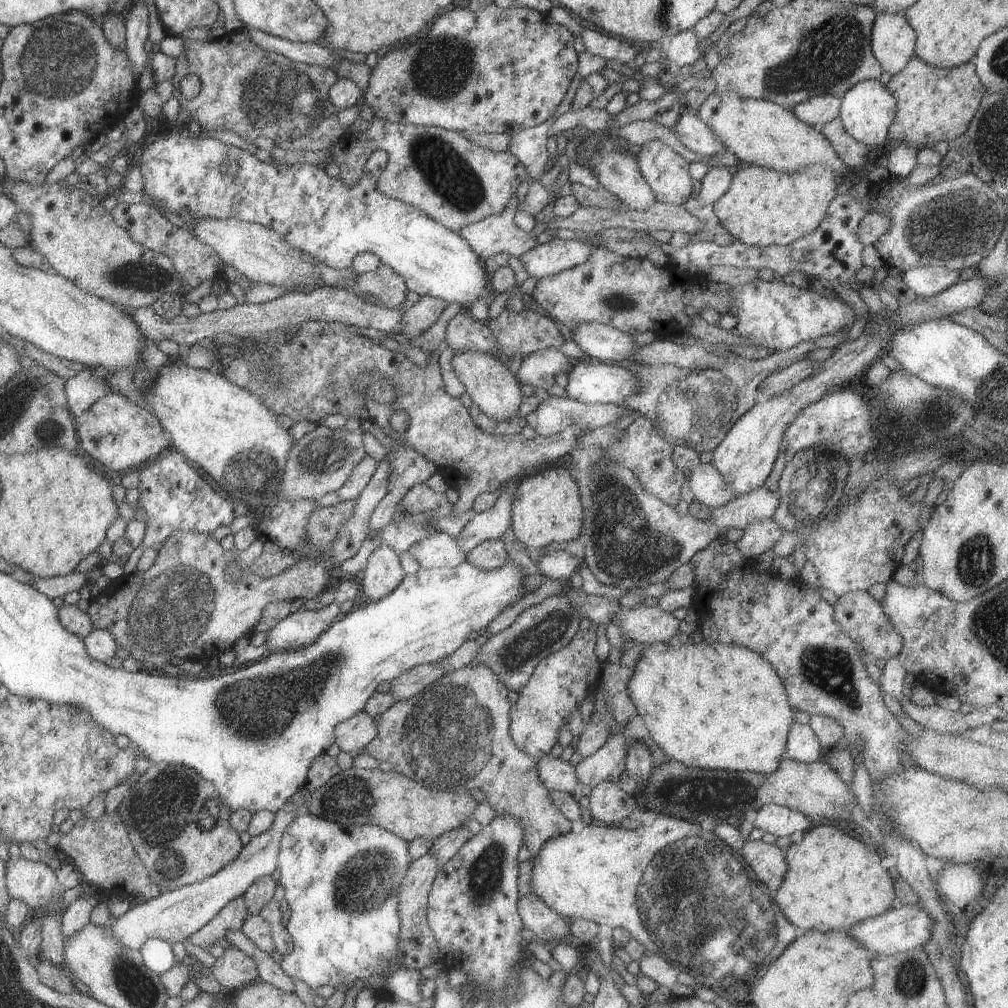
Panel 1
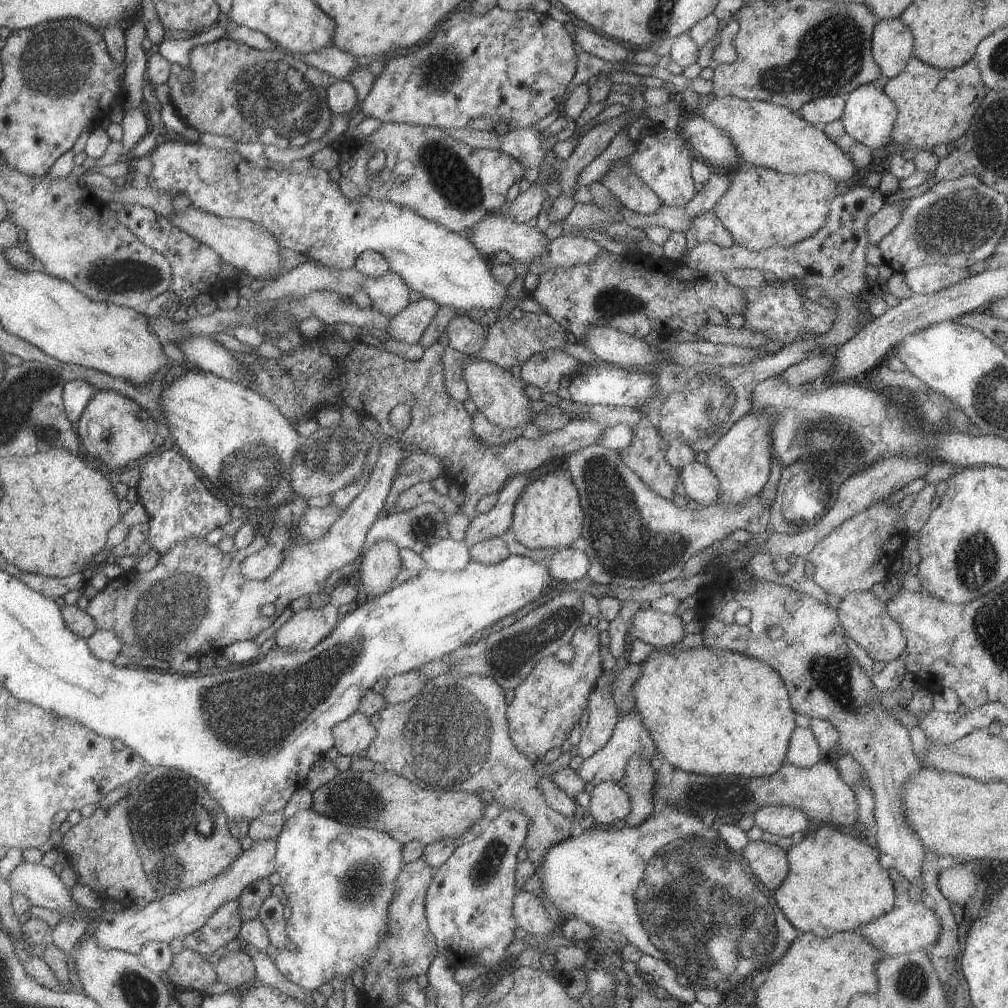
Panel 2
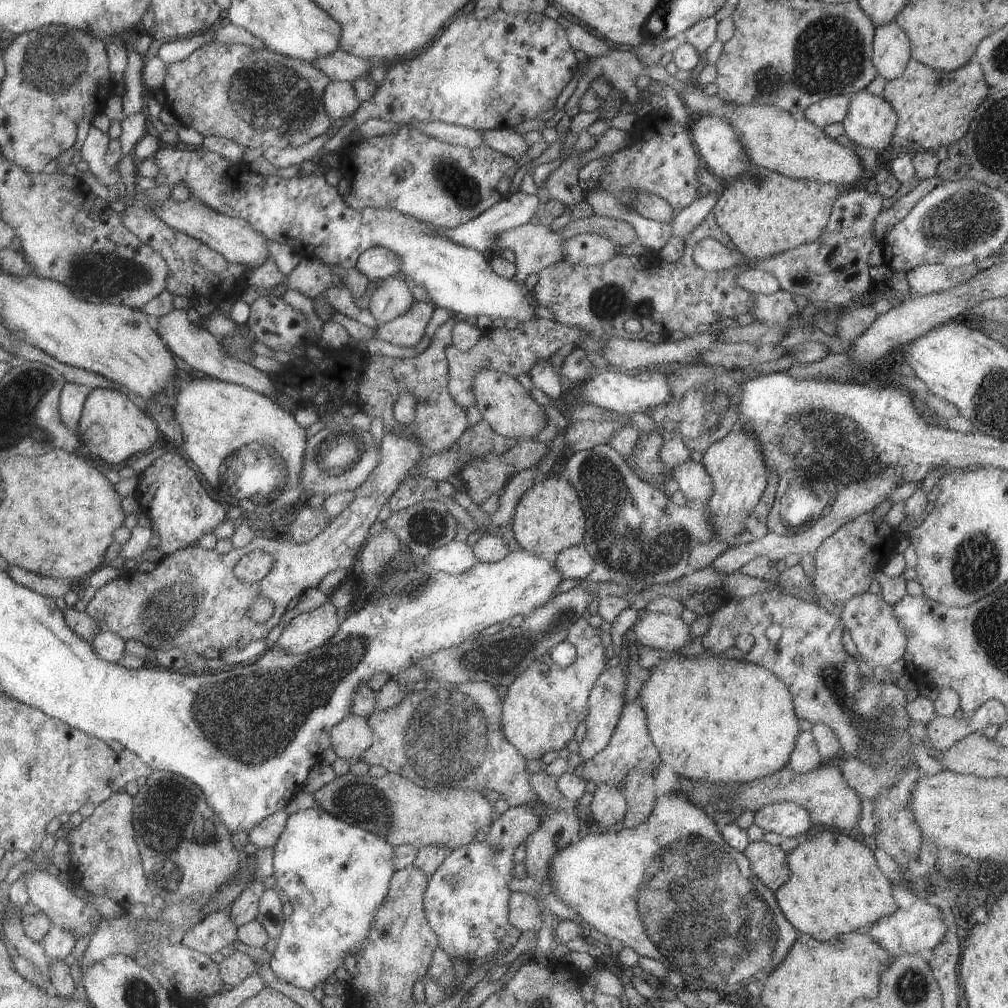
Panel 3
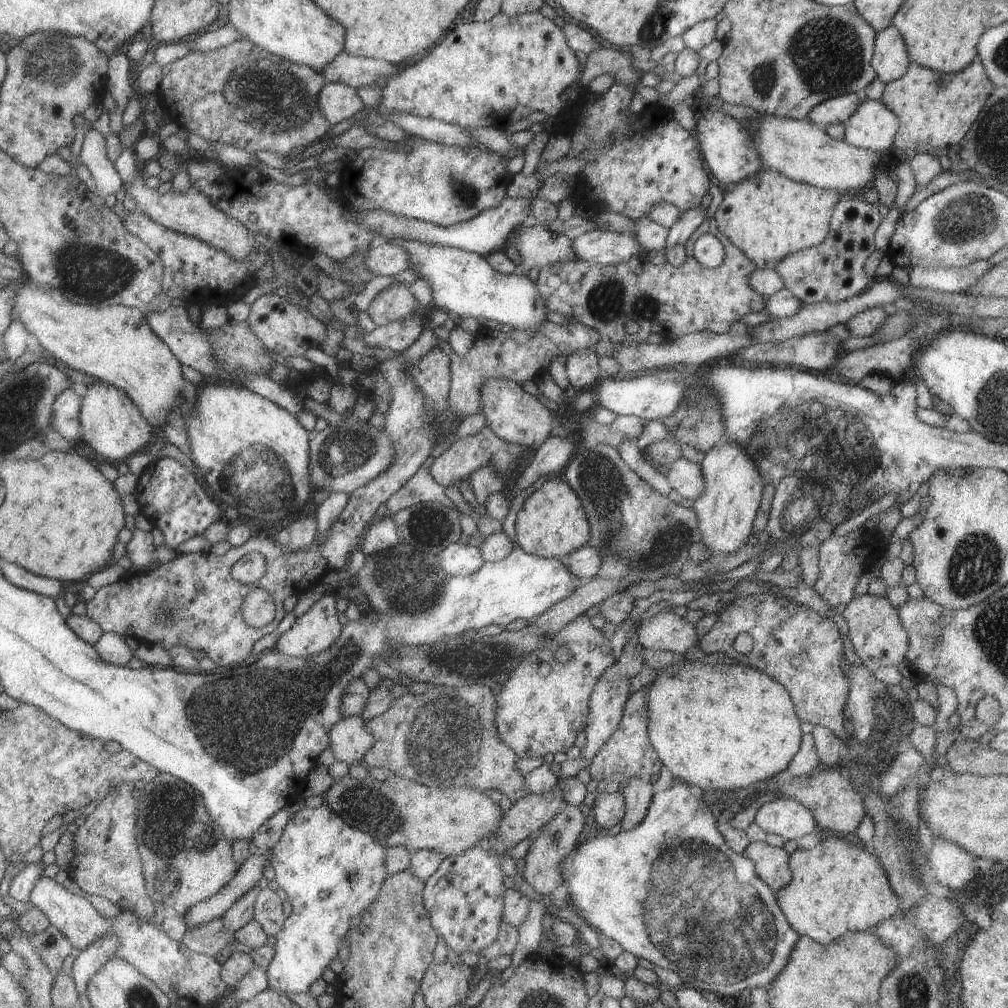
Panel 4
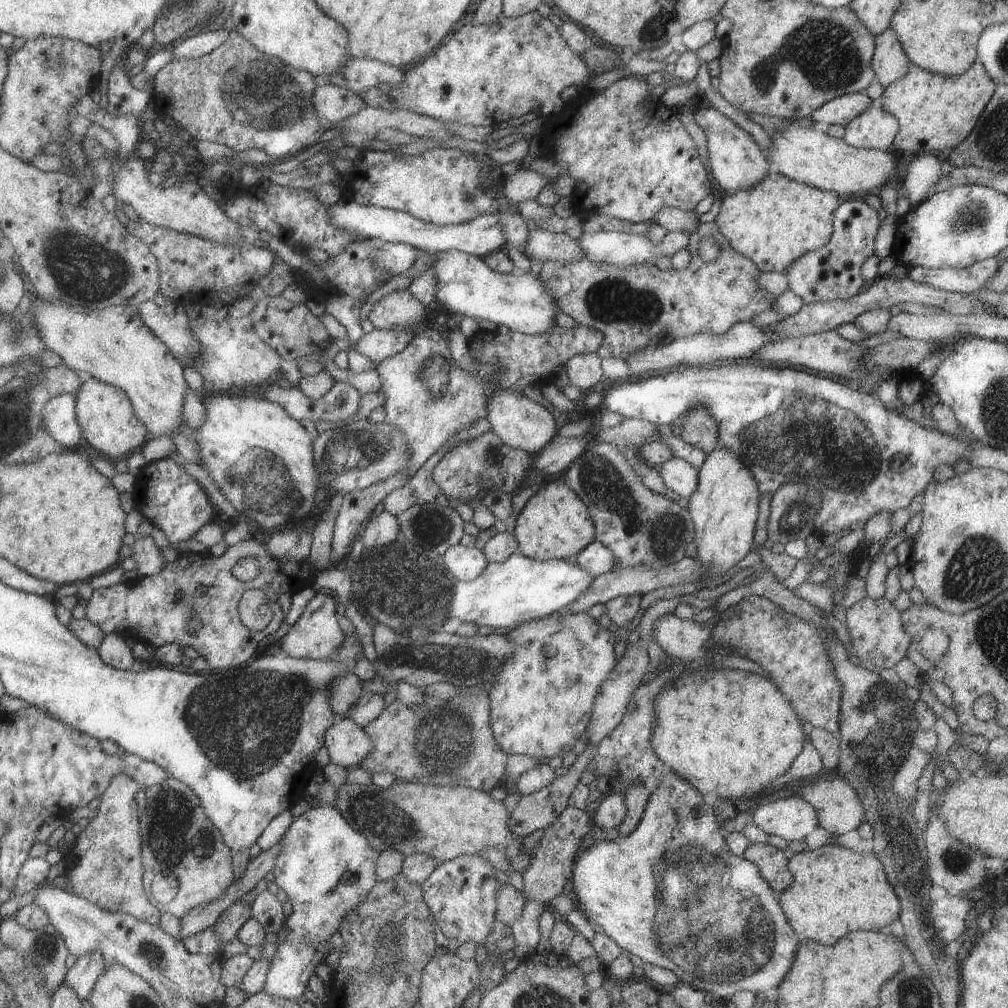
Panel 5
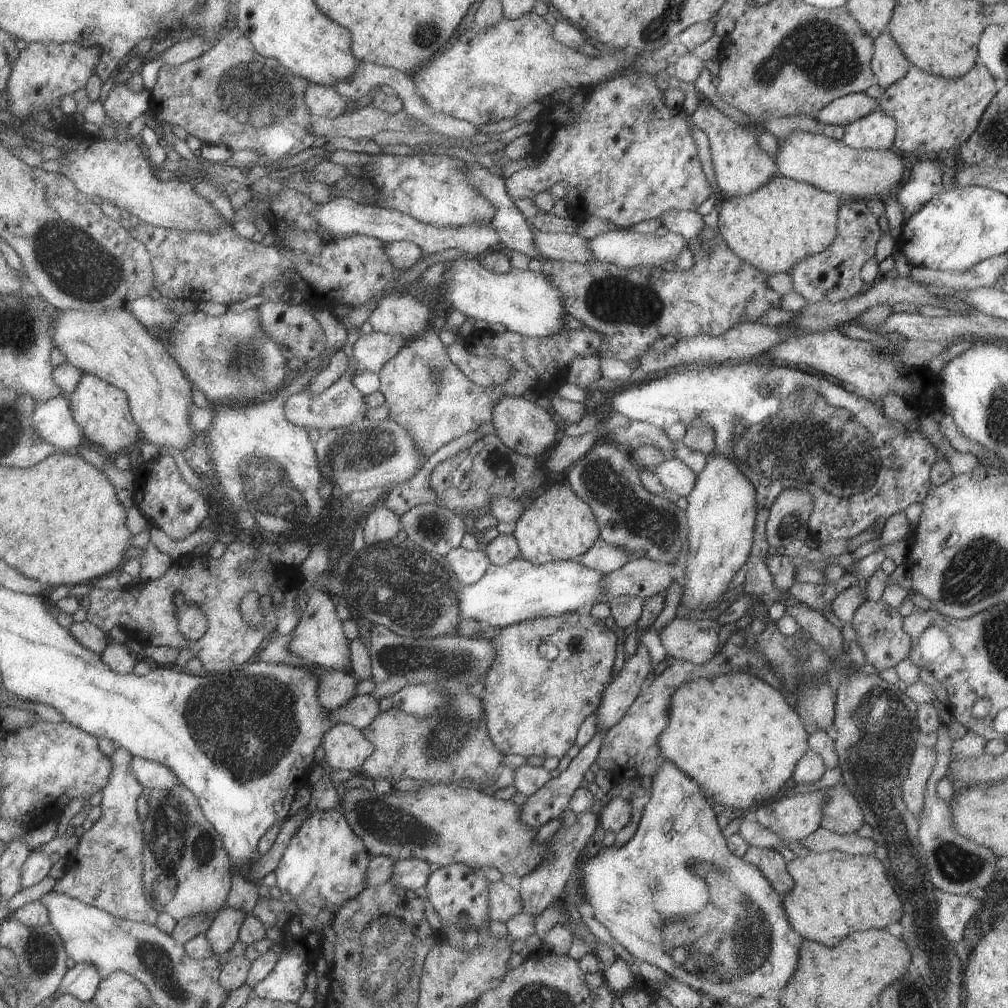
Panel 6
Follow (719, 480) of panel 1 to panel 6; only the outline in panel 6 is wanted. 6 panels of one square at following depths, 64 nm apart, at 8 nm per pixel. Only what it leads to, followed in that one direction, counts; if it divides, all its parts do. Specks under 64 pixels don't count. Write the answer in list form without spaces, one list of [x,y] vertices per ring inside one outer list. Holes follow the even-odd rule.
[[[665,459],[649,469],[664,486],[665,490],[675,492],[677,496],[686,496],[693,490],[696,474],[679,459]]]

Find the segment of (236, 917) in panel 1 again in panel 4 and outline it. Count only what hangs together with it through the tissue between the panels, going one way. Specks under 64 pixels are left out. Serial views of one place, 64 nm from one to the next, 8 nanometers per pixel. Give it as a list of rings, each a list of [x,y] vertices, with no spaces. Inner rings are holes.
[[[222,916],[213,918],[197,928],[186,928],[182,943],[197,954],[215,957],[217,952],[234,941],[233,934],[223,926]]]

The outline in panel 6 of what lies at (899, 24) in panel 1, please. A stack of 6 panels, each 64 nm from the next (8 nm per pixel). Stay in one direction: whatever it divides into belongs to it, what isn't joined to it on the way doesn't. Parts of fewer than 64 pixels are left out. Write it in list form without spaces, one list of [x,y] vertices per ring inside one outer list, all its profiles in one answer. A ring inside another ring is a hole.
[[[884,31],[876,36],[872,39],[872,44],[870,68],[874,74],[874,81],[885,90],[887,86],[907,74],[910,62],[903,56],[889,32]]]

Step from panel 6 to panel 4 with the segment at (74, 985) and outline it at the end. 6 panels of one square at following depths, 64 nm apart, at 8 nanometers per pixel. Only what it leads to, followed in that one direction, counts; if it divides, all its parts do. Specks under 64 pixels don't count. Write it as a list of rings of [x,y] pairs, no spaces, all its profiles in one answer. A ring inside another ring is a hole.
[[[109,934],[103,938],[95,938],[89,946],[75,953],[70,974],[79,994],[86,994],[85,988],[89,978],[114,956],[117,946],[119,946],[117,936]]]

